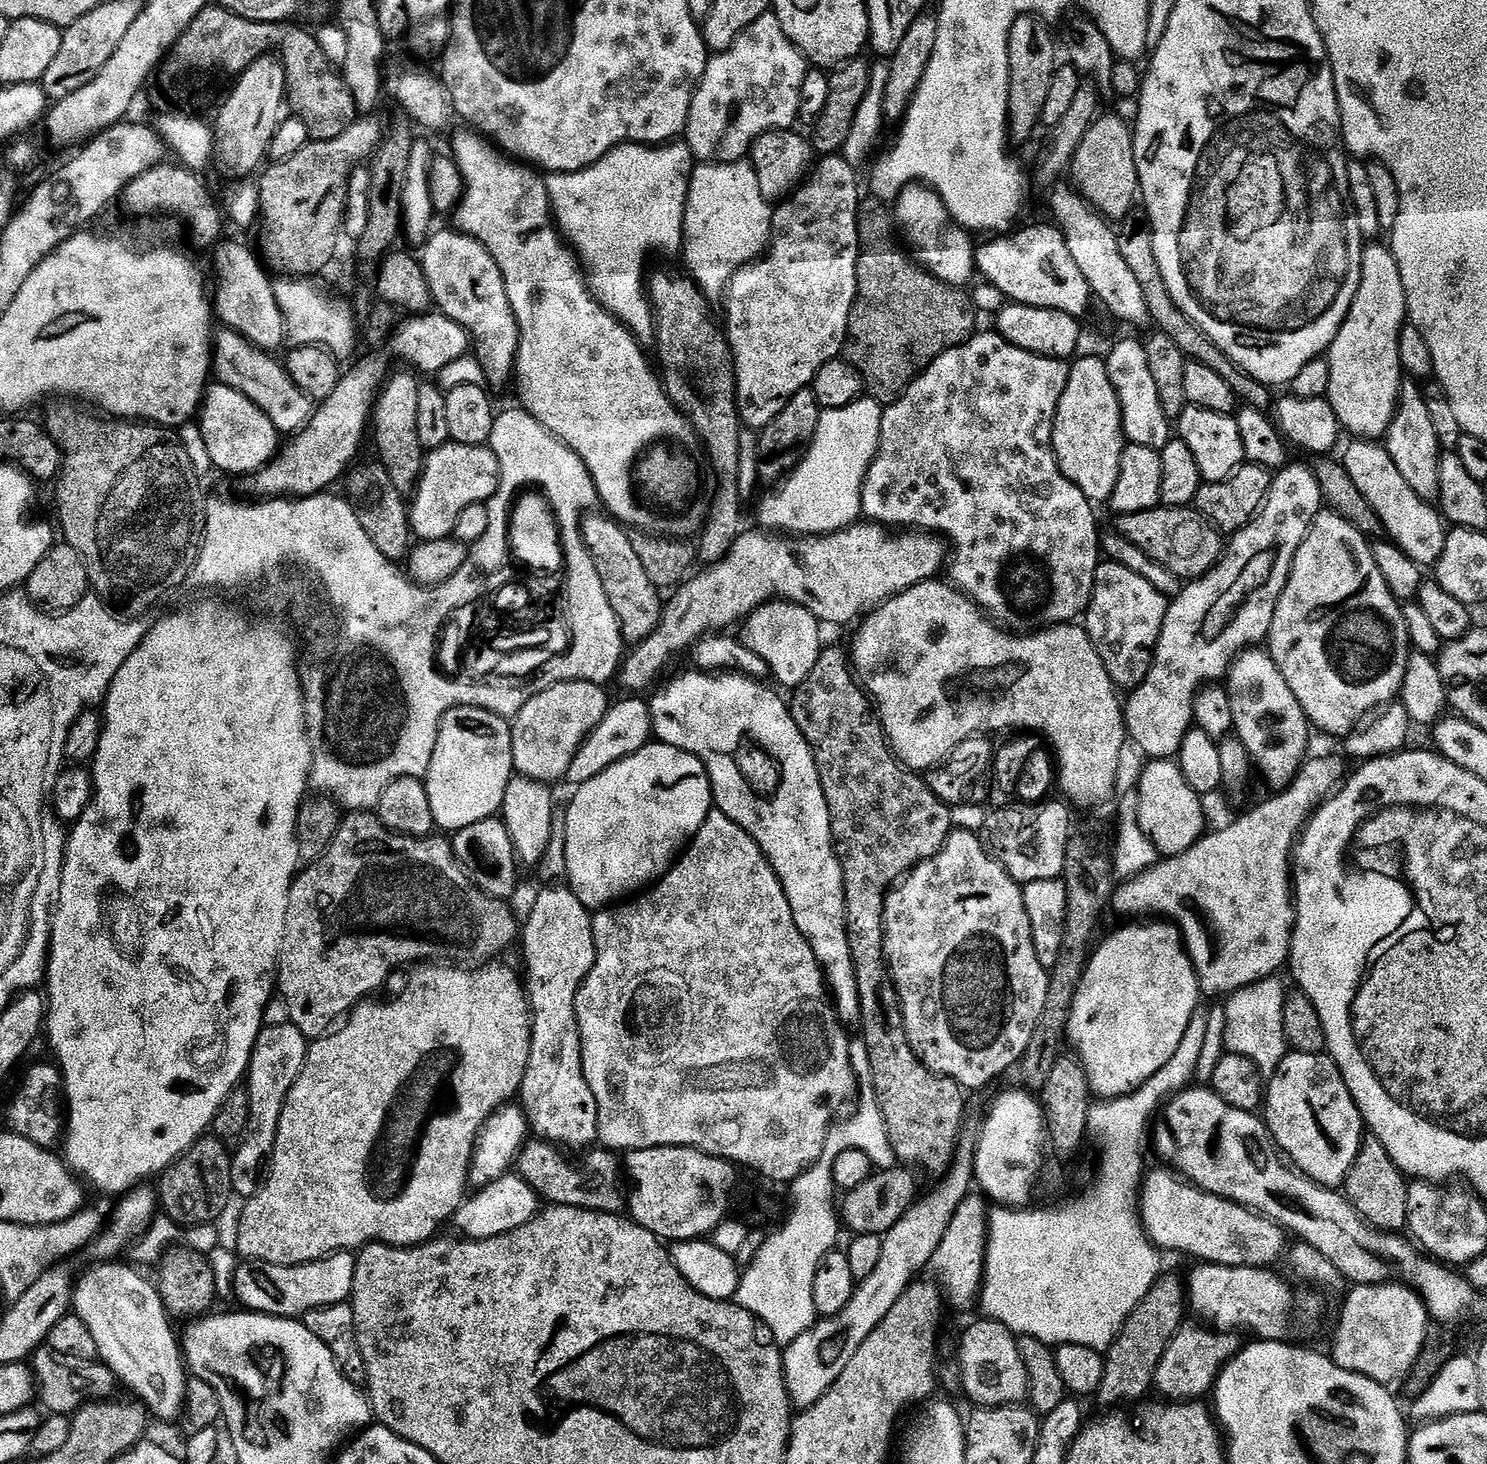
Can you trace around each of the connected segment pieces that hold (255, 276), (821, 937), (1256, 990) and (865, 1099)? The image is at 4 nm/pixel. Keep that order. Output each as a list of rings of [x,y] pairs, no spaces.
[[[217,243],[216,280],[220,285],[214,288],[214,312],[221,325],[246,337],[256,348],[269,354],[279,353],[279,348],[286,344],[288,327],[276,297],[276,284],[269,269],[248,248],[240,244]]]
[[[691,670],[672,680],[650,700],[652,731],[655,739],[683,752],[694,754],[708,769],[715,807],[739,828],[756,839],[756,845],[768,857],[776,877],[782,882],[794,922],[810,942],[834,1001],[834,1011],[845,1025],[855,1025],[860,1018],[860,995],[852,951],[848,941],[848,915],[844,905],[842,866],[832,843],[832,819],[826,806],[826,794],[818,778],[814,754],[794,722],[789,701],[784,700],[764,682],[739,674],[709,674]]]
[[[1280,978],[1259,980],[1256,984],[1251,984],[1231,993],[1226,1000],[1228,1009],[1224,1012],[1224,1040],[1228,1043],[1226,1045],[1227,1051],[1248,1056],[1261,1070],[1274,1070],[1278,1067],[1290,1051],[1288,1039],[1284,1037],[1284,1027],[1282,1026],[1285,995],[1286,987],[1284,988]]]
[[[862,1036],[853,1037],[850,1041],[850,1062],[851,1068],[856,1073],[858,1085],[858,1110],[848,1120],[837,1121],[828,1129],[826,1145],[823,1146],[819,1162],[834,1164],[839,1154],[845,1153],[848,1149],[862,1150],[870,1158],[873,1167],[879,1171],[897,1167],[898,1161],[892,1145],[890,1144],[889,1132],[886,1130],[885,1118],[881,1113],[880,1103],[877,1102],[877,1094],[874,1090],[873,1070],[870,1065],[870,1052]]]

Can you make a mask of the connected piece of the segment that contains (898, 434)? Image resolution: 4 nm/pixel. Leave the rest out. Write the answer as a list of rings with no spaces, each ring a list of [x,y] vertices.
[[[995,331],[982,332],[973,334],[965,344],[948,348],[925,372],[916,377],[916,381],[900,399],[891,401],[884,408],[884,417],[880,423],[880,450],[872,459],[872,465],[864,479],[860,510],[873,524],[887,526],[892,530],[923,530],[946,538],[951,547],[952,544],[956,547],[956,553],[953,556],[951,553],[950,556],[951,583],[957,592],[971,596],[972,601],[984,609],[997,625],[1008,626],[1012,620],[1012,608],[1021,612],[1026,619],[1033,620],[1036,626],[1070,624],[1079,621],[1079,616],[1081,619],[1087,613],[1092,602],[1092,592],[1096,589],[1096,571],[1102,563],[1102,532],[1096,529],[1093,501],[1088,500],[1086,494],[1082,494],[1082,490],[1078,490],[1078,486],[1066,478],[1066,474],[1062,474],[1052,445],[1058,402],[1068,385],[1070,368],[1063,359],[1022,350],[1006,342],[1006,338]]]

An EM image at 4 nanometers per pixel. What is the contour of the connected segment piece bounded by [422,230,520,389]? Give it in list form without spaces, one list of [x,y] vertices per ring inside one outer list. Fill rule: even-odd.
[[[459,230],[452,232],[433,231],[423,245],[424,273],[423,279],[430,286],[435,307],[454,322],[461,324],[474,341],[474,356],[480,361],[484,371],[484,379],[493,389],[504,388],[513,383],[516,370],[516,347],[520,345],[520,327],[514,318],[514,310],[510,306],[510,298],[506,298],[504,279],[500,273],[498,262],[472,236],[466,236]]]

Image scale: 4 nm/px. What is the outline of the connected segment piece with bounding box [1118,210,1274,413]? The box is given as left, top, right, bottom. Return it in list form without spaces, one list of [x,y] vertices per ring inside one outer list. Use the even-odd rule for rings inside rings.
[[[1133,210],[1124,217],[1118,228],[1120,237],[1120,253],[1126,258],[1126,266],[1134,273],[1138,286],[1142,286],[1142,295],[1146,297],[1146,310],[1148,319],[1159,331],[1174,338],[1178,348],[1189,361],[1199,362],[1210,366],[1218,378],[1222,378],[1234,390],[1237,401],[1243,402],[1247,407],[1257,408],[1262,413],[1267,413],[1273,407],[1273,389],[1269,385],[1258,382],[1250,374],[1243,372],[1232,359],[1227,356],[1217,344],[1212,341],[1204,331],[1191,320],[1174,302],[1170,290],[1166,290],[1166,278],[1162,278],[1162,266],[1158,266],[1158,254],[1154,254],[1154,234],[1152,222],[1147,211]]]

